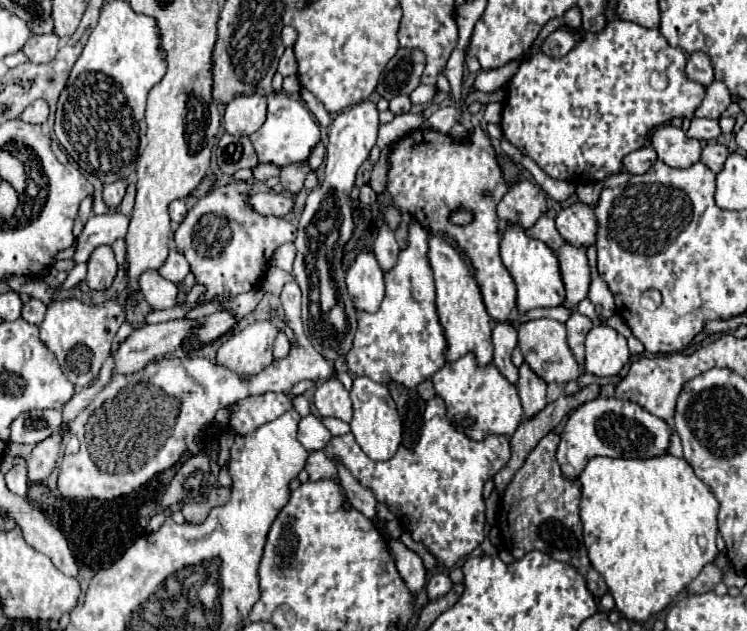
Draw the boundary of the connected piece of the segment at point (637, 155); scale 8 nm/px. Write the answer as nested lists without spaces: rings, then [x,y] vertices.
[[[646,146],[646,148],[640,148],[640,150],[626,154],[622,158],[622,166],[624,166],[624,172],[628,172],[628,174],[644,174],[646,170],[650,170],[650,166],[656,160],[658,160],[656,152],[650,146]]]

